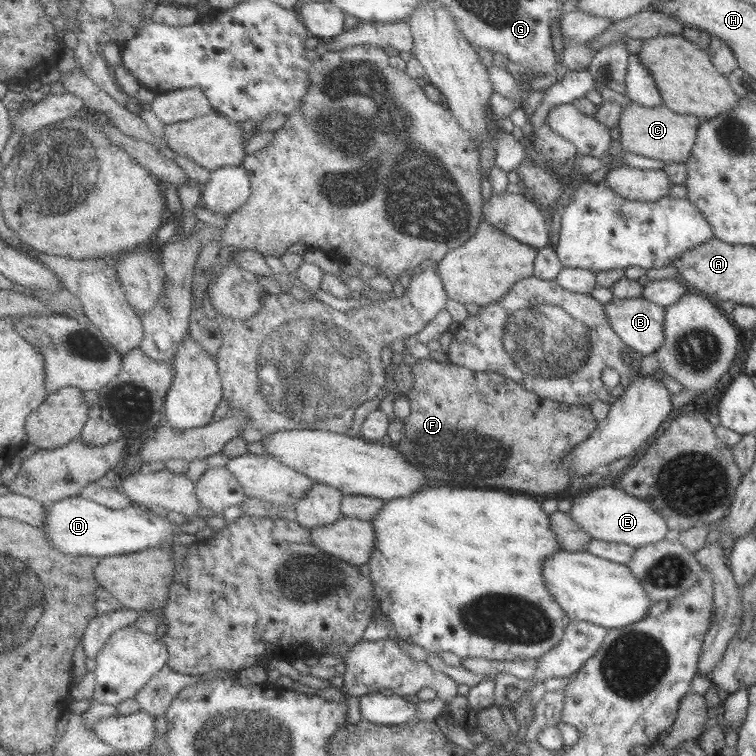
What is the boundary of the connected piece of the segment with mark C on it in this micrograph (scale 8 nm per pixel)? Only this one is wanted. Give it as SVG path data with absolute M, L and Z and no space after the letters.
M629 101L618 120L622 151L661 160L664 164L684 163L696 140L698 124L703 120L699 116L671 112L663 104L645 108Z

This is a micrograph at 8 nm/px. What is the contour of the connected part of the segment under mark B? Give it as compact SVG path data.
M641 296L630 299L612 297L603 305L603 310L611 330L631 350L644 356L661 348L663 344L663 306L653 304Z

